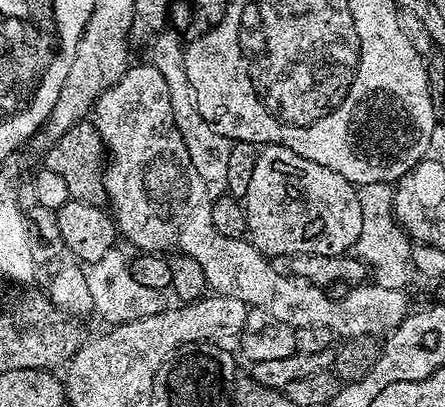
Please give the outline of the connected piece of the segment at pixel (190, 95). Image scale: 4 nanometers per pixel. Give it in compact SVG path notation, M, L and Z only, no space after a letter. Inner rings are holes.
M165 29L150 44L150 50L152 50L150 62L158 69L158 73L162 73L162 77L166 77L166 86L170 89L170 105L174 109L174 121L182 133L182 141L186 141L186 150L190 153L190 161L194 161L194 169L198 169L198 177L202 177L209 195L223 196L228 190L226 173L229 170L233 140L218 133L204 120L202 113L198 113L198 101L186 77L184 49L185 44L180 43L179 37L171 29Z

